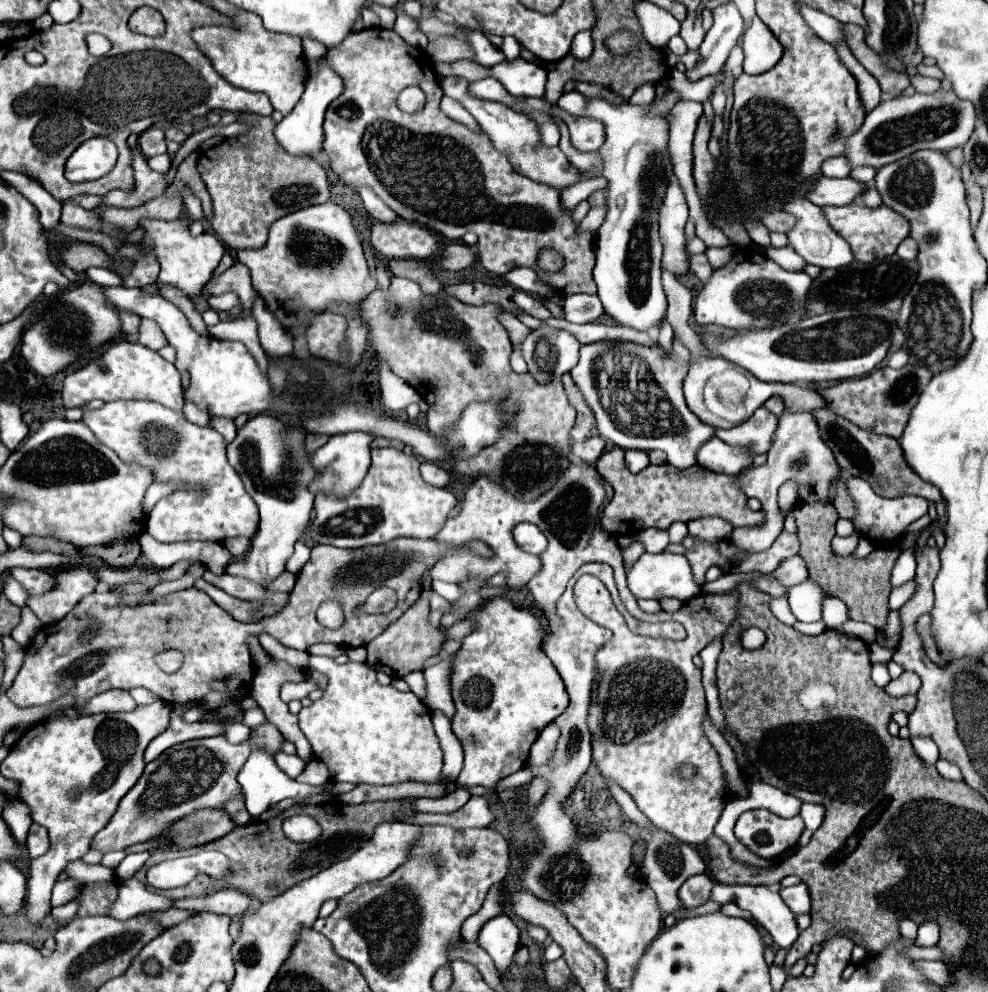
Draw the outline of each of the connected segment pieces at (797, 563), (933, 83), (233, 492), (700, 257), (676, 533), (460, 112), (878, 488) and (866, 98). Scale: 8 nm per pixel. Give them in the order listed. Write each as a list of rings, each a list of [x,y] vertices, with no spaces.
[[[791,556],[789,560],[783,560],[783,564],[777,568],[777,572],[771,572],[771,576],[777,576],[777,580],[781,580],[781,584],[791,588],[791,586],[799,584],[801,580],[805,580],[809,576],[809,570],[801,556]]]
[[[917,72],[917,74],[913,74],[913,76],[909,76],[909,80],[911,80],[911,84],[915,86],[915,90],[917,90],[917,92],[935,92],[935,88],[937,88],[937,86],[941,86],[941,82],[939,82],[939,80],[925,78],[925,76],[921,76],[919,72]]]
[[[115,400],[83,416],[101,444],[117,452],[125,464],[139,464],[153,472],[155,482],[183,482],[185,490],[161,498],[153,508],[153,518],[145,522],[145,532],[159,542],[209,540],[225,542],[227,538],[253,538],[259,524],[259,510],[245,492],[241,478],[229,466],[225,440],[213,428],[201,428],[189,422],[183,412],[151,400]]]
[[[697,254],[697,256],[691,256],[691,270],[697,274],[697,278],[707,284],[711,274],[713,274],[713,268],[711,264],[707,262],[707,256],[705,254]]]
[[[673,522],[669,526],[669,536],[671,536],[673,544],[679,544],[685,538],[685,534],[687,534],[687,524],[683,524],[683,522]]]
[[[443,96],[443,100],[441,100],[441,110],[445,112],[445,114],[449,114],[453,120],[457,120],[457,122],[465,122],[465,126],[471,126],[471,128],[475,128],[475,130],[479,130],[479,124],[475,122],[475,118],[457,102],[457,100],[453,100],[453,98],[449,98],[449,96]]]
[[[829,408],[815,410],[813,414],[817,418],[817,424],[819,424],[819,430],[821,430],[821,436],[823,436],[825,444],[835,454],[835,460],[837,460],[837,464],[839,464],[839,468],[843,472],[849,472],[851,476],[867,480],[871,484],[871,488],[879,496],[883,496],[883,498],[897,498],[901,494],[915,494],[915,496],[927,498],[931,502],[943,502],[941,492],[935,486],[923,482],[905,464],[901,446],[899,446],[899,442],[895,438],[883,436],[883,434],[875,434],[875,432],[869,432],[869,430],[863,430],[863,428],[857,428],[849,420],[833,414]]]
[[[835,46],[835,50],[839,52],[839,56],[843,58],[847,68],[853,72],[853,76],[859,82],[859,98],[861,98],[865,112],[871,112],[881,102],[881,88],[877,80],[857,62],[857,58],[847,50],[847,46]]]

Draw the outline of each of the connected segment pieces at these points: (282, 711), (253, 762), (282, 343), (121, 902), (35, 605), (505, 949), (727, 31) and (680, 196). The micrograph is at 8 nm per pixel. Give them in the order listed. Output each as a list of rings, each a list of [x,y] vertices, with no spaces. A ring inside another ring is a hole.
[[[273,660],[273,662],[269,662],[267,666],[259,666],[259,668],[257,668],[257,672],[255,672],[255,676],[253,676],[253,682],[251,682],[251,696],[255,698],[255,702],[259,704],[259,708],[263,708],[263,712],[267,714],[267,720],[273,722],[273,724],[279,728],[279,732],[285,736],[285,740],[289,740],[289,742],[295,744],[297,756],[299,756],[301,760],[309,762],[309,760],[313,758],[313,752],[311,752],[309,740],[305,738],[305,734],[303,734],[301,728],[299,728],[299,718],[293,716],[293,714],[289,714],[287,704],[281,702],[281,698],[279,698],[279,688],[281,688],[283,682],[301,682],[301,680],[307,680],[307,674],[305,674],[303,670],[293,668],[293,666],[285,664],[285,662]]]
[[[253,748],[249,760],[245,762],[245,766],[239,770],[237,782],[241,784],[245,798],[247,798],[247,810],[253,818],[259,818],[263,812],[267,812],[271,806],[275,806],[277,802],[285,800],[285,798],[297,798],[297,796],[305,796],[305,794],[319,794],[323,792],[323,788],[313,788],[308,784],[299,784],[297,780],[287,778],[285,772],[279,770],[279,766],[275,766],[273,754],[261,750],[261,748]]]
[[[255,294],[251,312],[253,312],[253,316],[255,316],[257,324],[259,324],[261,346],[263,346],[263,350],[269,356],[279,358],[279,356],[285,356],[289,352],[293,352],[293,340],[291,340],[291,336],[287,334],[287,330],[281,324],[277,324],[277,318],[267,310],[267,306],[261,300],[259,294]]]
[[[129,878],[119,884],[118,897],[109,910],[109,916],[127,920],[141,912],[166,911],[169,908],[173,908],[171,900],[149,892],[146,885]]]
[[[87,566],[47,572],[53,576],[55,586],[27,600],[27,606],[43,624],[49,624],[51,620],[61,620],[61,616],[65,616],[83,596],[93,592],[99,582],[97,574]]]
[[[507,914],[495,916],[481,928],[479,946],[493,958],[499,974],[503,974],[519,946],[519,928]]]
[[[733,2],[717,6],[713,10],[713,18],[715,18],[715,22],[709,28],[709,32],[705,34],[705,40],[699,48],[699,52],[701,52],[699,64],[693,72],[687,72],[687,78],[691,82],[695,82],[703,76],[709,76],[709,74],[717,74],[721,70],[721,66],[725,64],[731,48],[737,46],[741,40],[743,18]]]
[[[671,180],[665,196],[659,206],[659,232],[663,238],[663,268],[673,272],[675,276],[685,274],[687,258],[685,258],[685,234],[683,228],[687,224],[687,202],[683,188],[677,180]]]

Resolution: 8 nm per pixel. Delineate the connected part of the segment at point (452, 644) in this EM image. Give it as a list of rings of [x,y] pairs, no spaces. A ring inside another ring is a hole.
[[[425,590],[419,596],[419,600],[401,618],[397,618],[393,624],[389,624],[389,628],[385,628],[385,632],[381,636],[377,636],[375,640],[371,640],[367,644],[367,660],[365,660],[365,664],[369,668],[373,668],[375,672],[383,670],[391,678],[405,678],[409,672],[433,666],[439,660],[443,660],[445,656],[451,656],[453,652],[457,652],[461,648],[461,640],[447,640],[445,642],[445,630],[441,626],[439,628],[431,626],[429,612],[431,612],[431,608],[429,608],[429,590]],[[441,646],[443,646],[443,652],[441,652]],[[439,652],[441,652],[441,656],[437,656]],[[431,656],[437,656],[437,658],[429,660]]]

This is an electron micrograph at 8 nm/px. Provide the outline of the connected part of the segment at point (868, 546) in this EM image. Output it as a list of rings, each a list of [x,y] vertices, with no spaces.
[[[860,535],[859,544],[857,545],[857,548],[854,550],[852,555],[855,558],[861,559],[868,556],[874,550],[874,548],[875,547],[873,546],[873,544],[871,544],[871,542],[867,540],[867,538]]]

